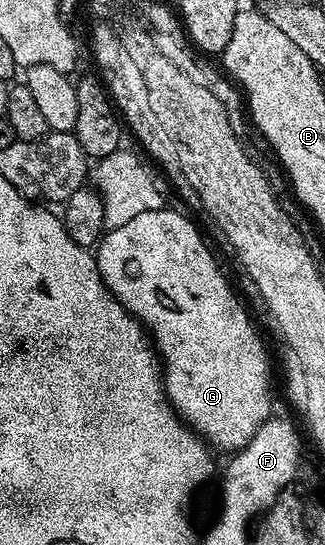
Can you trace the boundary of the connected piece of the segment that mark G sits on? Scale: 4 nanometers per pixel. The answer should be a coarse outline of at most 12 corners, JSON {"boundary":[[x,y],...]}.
{"boundary":[[147,210],[94,253],[172,409],[242,449],[273,413],[257,323],[195,224]]}

